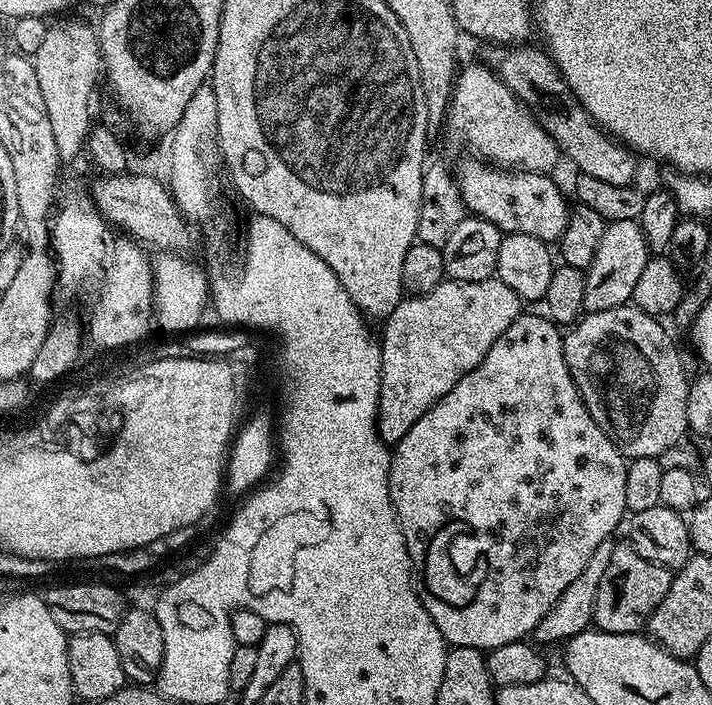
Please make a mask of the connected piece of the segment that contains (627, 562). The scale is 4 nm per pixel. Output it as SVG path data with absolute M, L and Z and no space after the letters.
M623 543L616 544L614 554L610 556L610 566L606 566L606 574L594 598L591 623L601 632L639 633L647 625L662 598L666 598L672 585L673 569L642 558L633 550L631 543Z

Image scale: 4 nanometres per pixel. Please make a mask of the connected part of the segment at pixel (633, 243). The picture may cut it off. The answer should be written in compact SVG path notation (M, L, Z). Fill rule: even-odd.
M614 220L605 227L602 242L598 242L598 250L594 250L594 258L586 269L586 294L584 295L585 313L601 312L611 308L625 307L634 294L634 285L642 270L646 270L646 262L650 259L648 243L644 231L640 229L639 220Z

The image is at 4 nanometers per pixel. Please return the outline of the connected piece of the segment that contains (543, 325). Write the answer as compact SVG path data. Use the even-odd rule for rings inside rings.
M521 314L514 323L490 346L482 362L470 374L466 374L430 410L406 430L406 434L391 449L392 461L388 471L390 498L406 542L406 550L412 559L414 583L420 594L422 606L434 618L434 626L449 645L458 648L479 648L491 650L506 646L515 640L531 637L535 628L551 610L556 600L574 578L586 570L586 562L594 558L594 550L602 542L612 540L612 531L621 524L628 512L626 502L626 474L629 461L620 453L614 441L604 433L602 426L590 418L590 410L580 397L578 386L566 366L564 338L561 329L553 324L547 315L528 316Z

